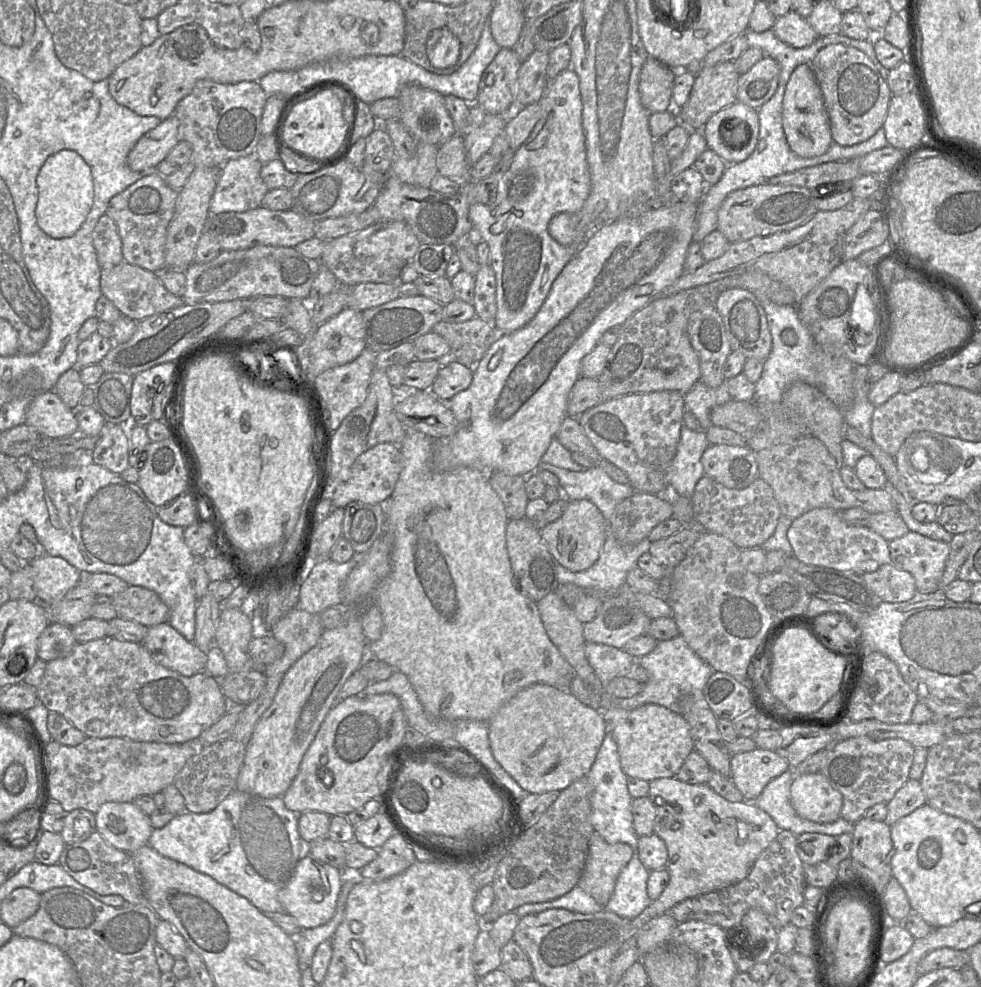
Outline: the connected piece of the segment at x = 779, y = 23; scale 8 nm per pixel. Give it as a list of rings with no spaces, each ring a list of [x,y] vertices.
[[[793,11],[777,17],[772,31],[780,41],[796,49],[807,47],[818,38],[806,18]]]

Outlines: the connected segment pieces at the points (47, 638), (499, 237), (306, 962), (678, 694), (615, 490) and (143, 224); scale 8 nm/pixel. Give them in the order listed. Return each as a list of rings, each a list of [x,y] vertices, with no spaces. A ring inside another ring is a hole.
[[[50,623],[40,635],[38,658],[45,662],[65,658],[71,654],[76,644],[71,627]]]
[[[570,67],[553,80],[548,80],[545,94],[539,102],[542,108],[541,118],[526,141],[515,151],[512,163],[504,173],[493,171],[485,179],[472,180],[471,165],[466,156],[462,134],[455,133],[438,147],[436,165],[439,175],[456,180],[460,185],[471,181],[475,188],[497,183],[495,201],[488,205],[472,202],[468,208],[468,217],[489,247],[489,265],[496,277],[497,313],[493,325],[498,333],[509,333],[524,327],[544,303],[554,280],[580,248],[558,243],[549,233],[549,222],[559,213],[578,212],[591,191],[578,75]]]
[[[341,890],[337,900],[336,912],[331,920],[318,927],[302,929],[295,937],[301,970],[311,966],[318,945],[332,939],[343,920],[346,909],[345,902],[347,902],[346,894],[343,894],[343,890]]]
[[[680,635],[670,640],[658,641],[657,646],[650,653],[636,658],[636,661],[648,671],[649,675],[642,691],[630,698],[615,697],[605,691],[602,693],[601,711],[611,707],[632,710],[644,704],[653,703],[680,713],[681,700],[684,697],[701,698],[704,696],[704,687],[715,672]]]
[[[541,462],[538,469],[548,470],[557,476],[563,496],[568,500],[586,499],[593,502],[607,522],[615,507],[635,493],[631,485],[616,482],[598,466],[575,472]]]
[[[156,173],[141,178],[110,200],[106,214],[117,225],[125,262],[154,273],[165,271],[166,235],[178,192],[167,185],[164,177]]]

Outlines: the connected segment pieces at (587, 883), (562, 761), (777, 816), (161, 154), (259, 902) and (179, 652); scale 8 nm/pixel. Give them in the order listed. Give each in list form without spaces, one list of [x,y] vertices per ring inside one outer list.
[[[593,831],[584,870],[577,886],[592,896],[601,906],[606,906],[613,895],[621,870],[633,855],[625,843],[609,844]]]
[[[537,683],[520,690],[508,700],[487,721],[489,742],[494,758],[531,794],[560,792],[578,779],[587,776],[603,739],[607,733],[607,723],[602,712],[581,703],[567,689]]]
[[[789,768],[787,771],[785,771],[783,774],[780,776],[772,779],[764,788],[762,793],[758,796],[758,798],[755,801],[748,801],[748,802],[754,802],[759,808],[764,810],[766,813],[768,813],[771,818],[774,820],[774,822],[777,824],[779,830],[788,830],[791,831],[793,834],[796,836],[799,836],[803,833],[809,833],[809,832],[815,832],[815,833],[821,833],[821,834],[827,834],[827,835],[832,835],[834,837],[838,837],[841,834],[844,833],[851,833],[853,831],[854,824],[848,822],[842,817],[839,817],[836,821],[831,822],[831,823],[816,823],[812,822],[810,820],[804,819],[800,817],[797,812],[795,811],[792,802],[791,802],[791,785],[794,779],[794,770],[792,768]]]
[[[172,114],[160,125],[144,134],[127,156],[127,165],[132,171],[157,167],[166,159],[179,140],[178,118]]]
[[[233,789],[228,794],[228,796],[217,805],[216,808],[208,813],[197,814],[185,811],[178,816],[174,816],[173,819],[163,828],[153,829],[148,840],[148,845],[163,857],[185,864],[186,866],[200,873],[210,876],[231,891],[246,898],[252,905],[254,905],[263,913],[285,912],[278,898],[279,892],[286,886],[294,874],[296,865],[301,859],[302,854],[306,851],[306,845],[308,844],[309,843],[304,843],[299,834],[298,814],[286,808],[282,796],[274,798],[263,798],[254,794],[239,791],[237,789]]]
[[[168,622],[148,627],[141,644],[155,662],[183,676],[205,670],[207,652],[188,641]]]

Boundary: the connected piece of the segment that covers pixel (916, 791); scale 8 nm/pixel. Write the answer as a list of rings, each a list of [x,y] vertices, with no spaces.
[[[909,779],[887,804],[888,814],[884,821],[889,826],[892,826],[902,817],[909,815],[926,803],[920,781]]]

